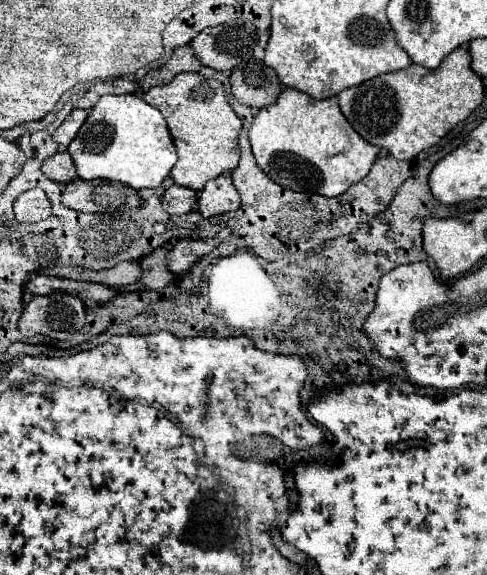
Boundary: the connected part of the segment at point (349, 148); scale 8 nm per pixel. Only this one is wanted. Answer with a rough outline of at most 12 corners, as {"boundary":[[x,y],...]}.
{"boundary":[[283,89],[249,129],[281,187],[343,195],[379,155],[337,97]]}

